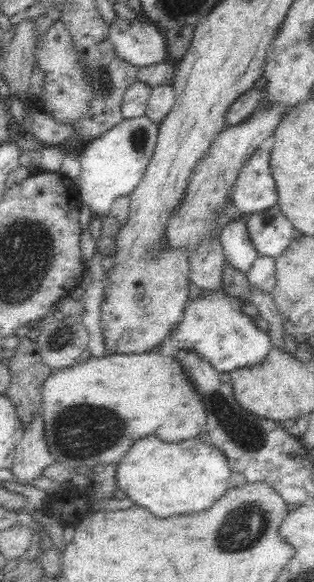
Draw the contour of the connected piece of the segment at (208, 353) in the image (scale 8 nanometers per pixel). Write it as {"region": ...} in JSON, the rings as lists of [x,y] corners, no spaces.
{"region":[[[204,290],[203,297],[188,303],[177,326],[170,332],[166,348],[193,350],[220,373],[265,363],[271,349],[270,337],[256,318],[242,313],[243,302],[222,291]]]}

